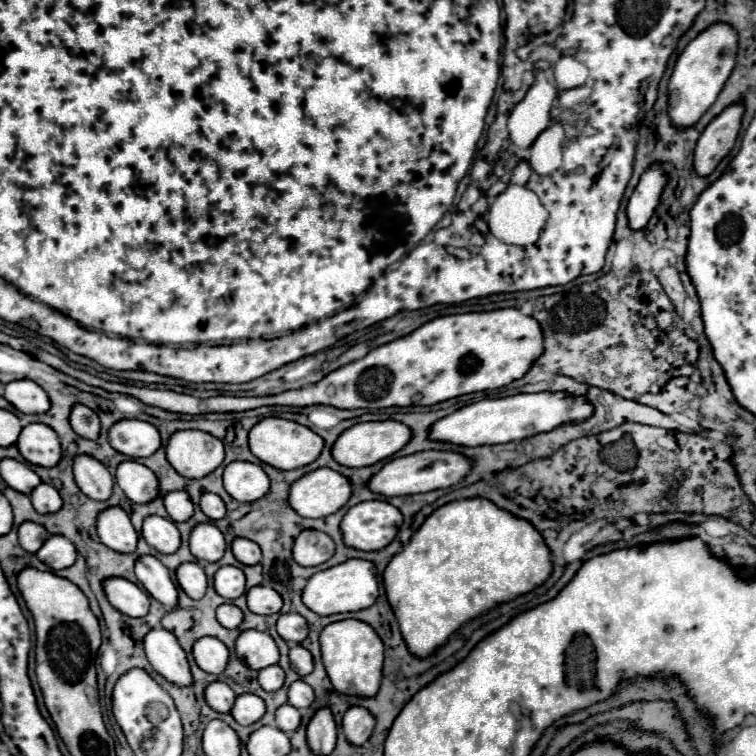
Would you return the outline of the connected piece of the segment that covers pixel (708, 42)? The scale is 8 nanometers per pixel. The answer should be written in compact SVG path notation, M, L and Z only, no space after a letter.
M713 24L701 32L677 58L675 70L669 80L669 120L677 128L689 128L709 110L709 106L719 96L725 80L731 76L737 54L737 32L727 24Z

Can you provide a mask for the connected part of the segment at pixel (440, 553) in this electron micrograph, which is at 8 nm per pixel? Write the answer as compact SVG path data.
M485 498L455 500L435 510L413 534L409 544L389 562L383 578L387 600L397 616L401 636L417 658L433 656L465 622L485 614L499 602L509 602L541 586L553 572L551 552L541 534L523 518L509 514Z

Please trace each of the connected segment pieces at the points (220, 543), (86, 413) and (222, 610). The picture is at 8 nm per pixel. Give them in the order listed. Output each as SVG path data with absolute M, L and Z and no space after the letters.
M211 522L197 524L193 528L191 538L189 538L189 546L191 546L191 554L203 562L221 560L225 554L225 548L227 548L221 530Z
M75 404L73 406L73 412L71 412L71 428L81 436L81 438L87 438L87 440L97 440L99 436L99 430L101 430L101 424L99 424L99 418L97 414L83 406L83 404Z
M221 604L217 608L217 620L225 628L239 628L243 622L243 612L235 604Z

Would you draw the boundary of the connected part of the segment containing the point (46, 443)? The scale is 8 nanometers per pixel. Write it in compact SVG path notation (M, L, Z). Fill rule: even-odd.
M29 424L23 428L17 448L21 456L33 464L51 468L61 460L61 444L57 434L45 424Z

